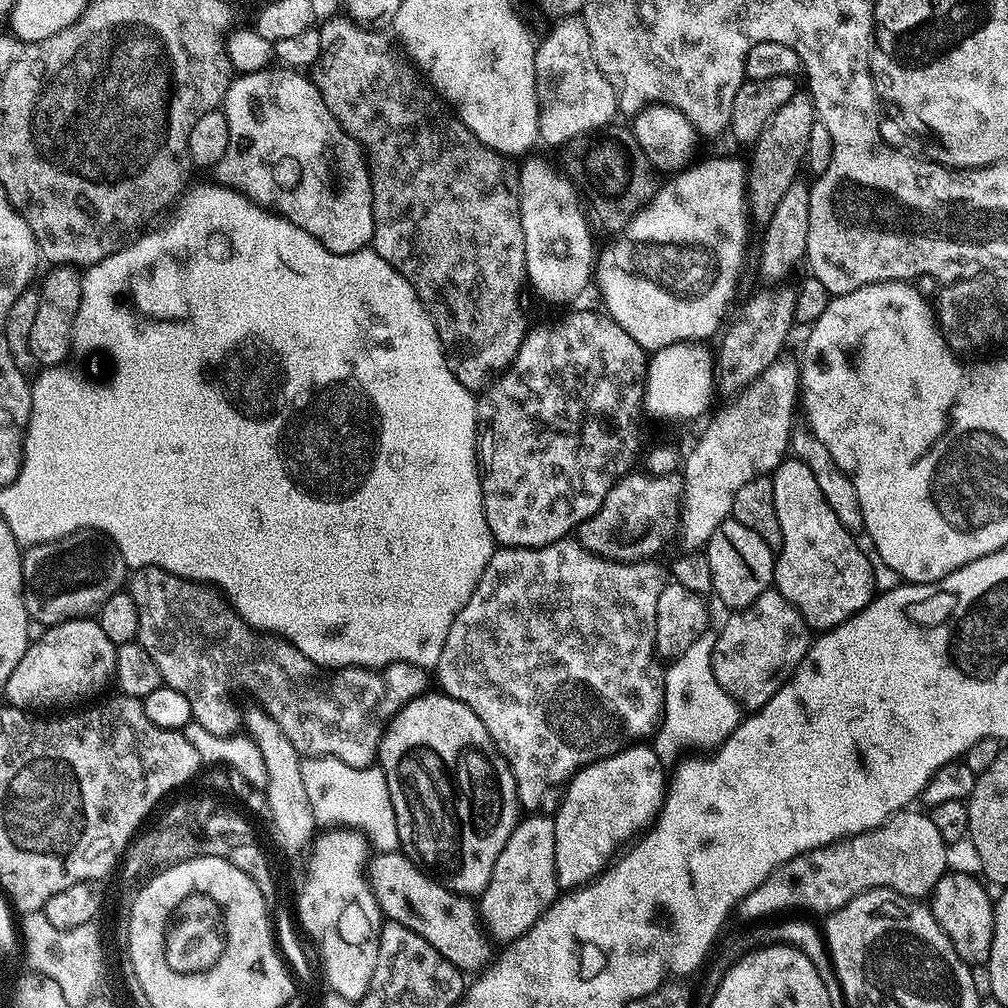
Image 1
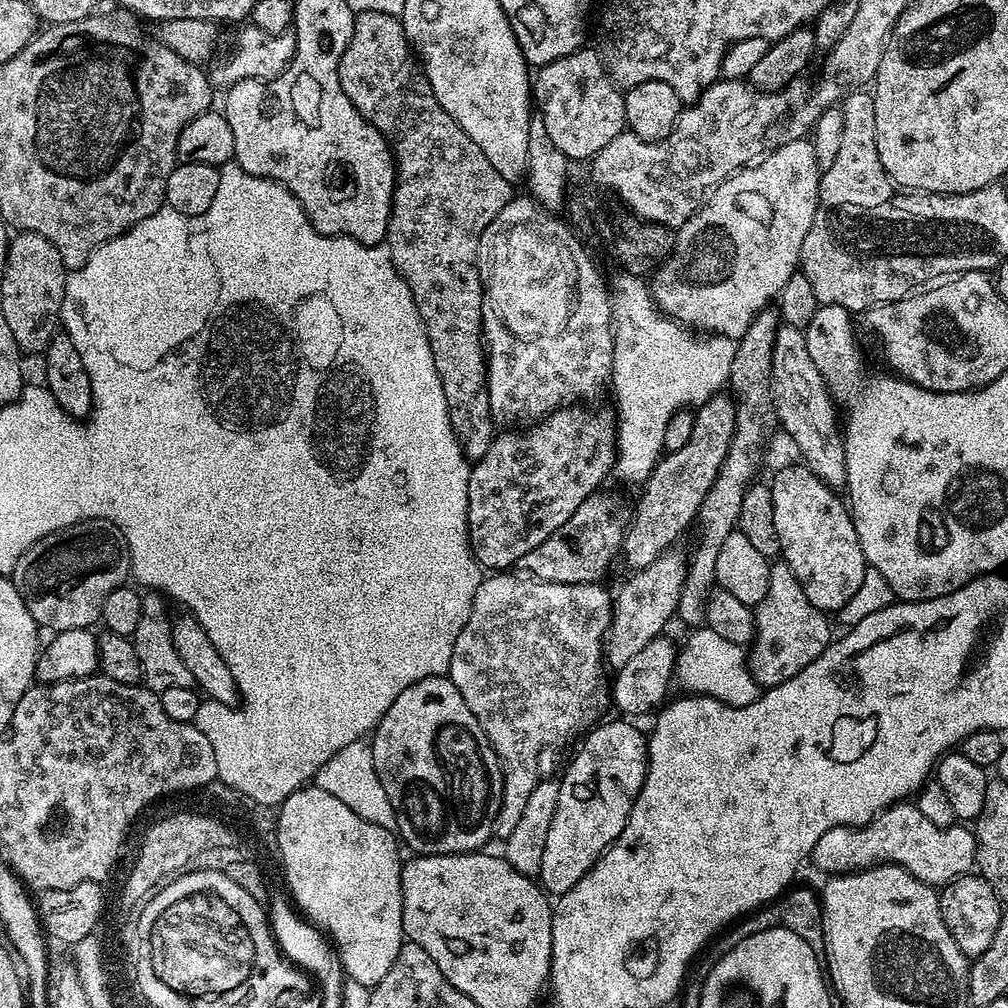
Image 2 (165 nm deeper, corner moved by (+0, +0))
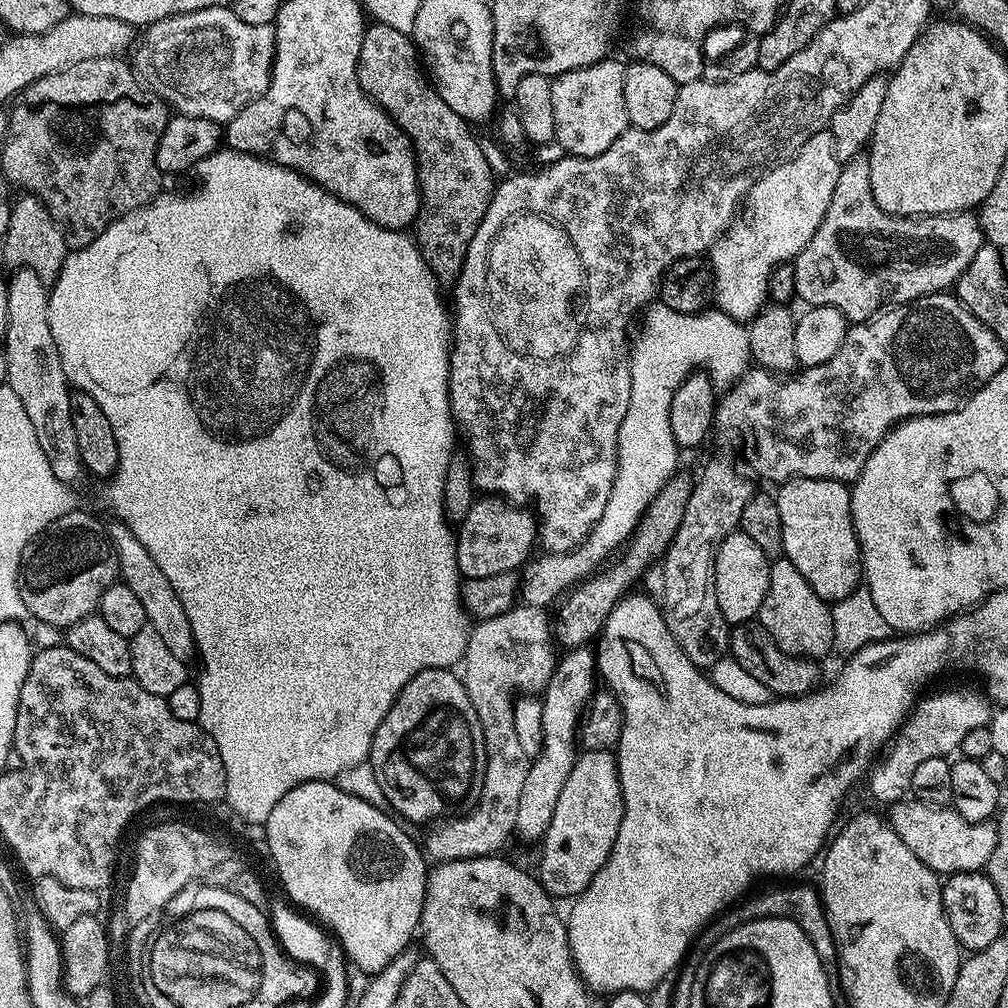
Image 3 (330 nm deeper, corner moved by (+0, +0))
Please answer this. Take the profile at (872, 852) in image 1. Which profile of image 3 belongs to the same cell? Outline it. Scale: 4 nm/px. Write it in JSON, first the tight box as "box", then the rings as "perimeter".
{"box":[890,798,996,874],"perimeter":[[[912,798],[907,802],[891,805],[890,823],[892,829],[918,854],[918,858],[937,874],[954,872],[978,872],[987,865],[990,854],[996,849],[996,825],[992,822],[979,824],[966,822],[962,814],[951,807],[933,808],[930,804],[921,804]]]}

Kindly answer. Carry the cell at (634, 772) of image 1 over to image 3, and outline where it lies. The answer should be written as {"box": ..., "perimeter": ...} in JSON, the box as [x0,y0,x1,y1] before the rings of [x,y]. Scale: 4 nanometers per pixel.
{"box":[538,748,624,898],"perimeter":[[[607,748],[581,751],[570,770],[570,778],[566,778],[566,786],[562,786],[562,794],[558,794],[558,806],[554,806],[554,818],[550,818],[550,826],[539,845],[541,848],[538,879],[549,896],[575,898],[586,890],[586,886],[590,886],[594,874],[598,874],[598,870],[602,870],[602,866],[618,838],[618,826],[622,822],[623,813],[624,803],[622,802],[615,751]]]}

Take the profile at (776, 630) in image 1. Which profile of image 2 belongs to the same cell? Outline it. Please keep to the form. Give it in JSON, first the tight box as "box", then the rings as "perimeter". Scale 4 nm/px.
{"box":[747,563,834,689],"perimeter":[[[776,563],[768,569],[766,598],[762,598],[762,602],[754,608],[756,639],[752,641],[747,653],[748,669],[752,672],[752,677],[765,689],[794,678],[794,674],[810,666],[814,658],[827,650],[834,636],[828,629],[829,617],[819,608],[815,608],[810,598],[806,598],[802,582],[794,578],[794,570],[790,570],[786,563]]]}

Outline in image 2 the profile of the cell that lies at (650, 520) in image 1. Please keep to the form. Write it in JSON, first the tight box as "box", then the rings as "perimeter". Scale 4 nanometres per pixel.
{"box":[519,494,626,584],"perimeter":[[[603,494],[586,498],[574,514],[542,546],[534,546],[530,554],[520,559],[519,567],[531,579],[558,582],[559,584],[594,584],[600,575],[621,555],[624,547],[626,520],[616,513],[612,500]]]}

